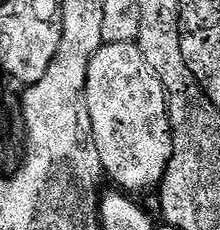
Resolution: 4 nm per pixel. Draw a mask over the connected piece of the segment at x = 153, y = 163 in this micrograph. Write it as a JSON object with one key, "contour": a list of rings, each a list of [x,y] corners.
{"contour":[[[132,41],[102,44],[101,50],[91,59],[87,73],[85,106],[91,115],[95,143],[108,180],[113,180],[118,190],[133,195],[144,189],[156,190],[165,180],[169,160],[173,158],[173,129],[169,126],[169,99],[165,96],[165,85],[155,67],[147,63],[147,55],[143,55],[140,45]]]}

